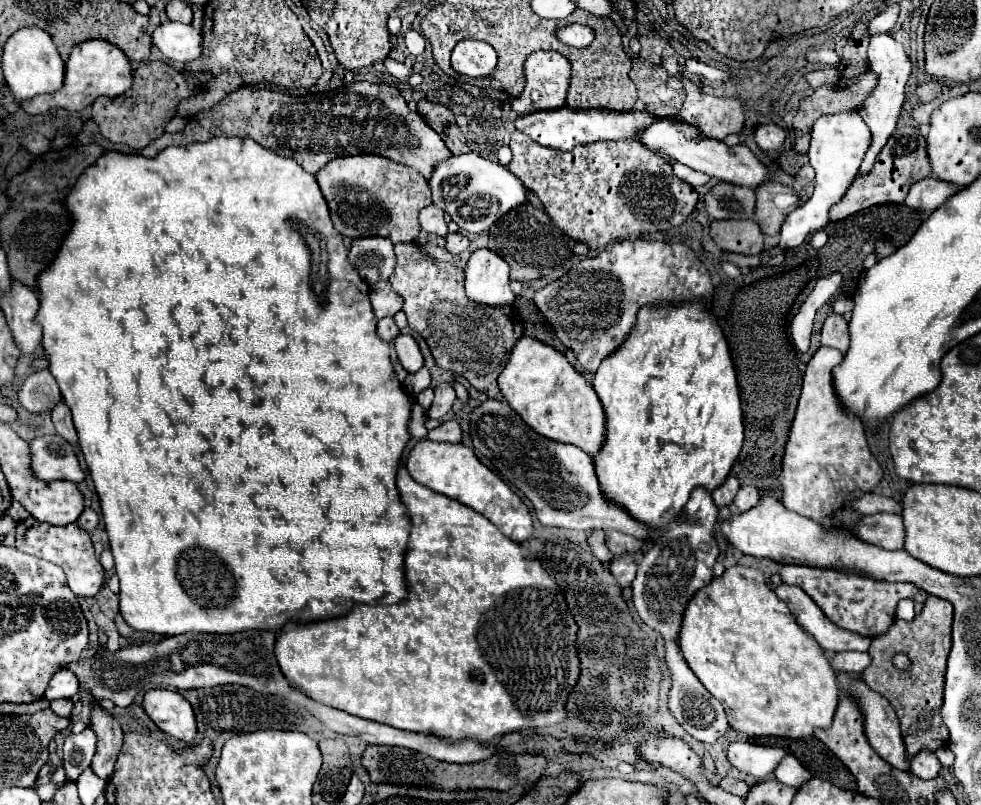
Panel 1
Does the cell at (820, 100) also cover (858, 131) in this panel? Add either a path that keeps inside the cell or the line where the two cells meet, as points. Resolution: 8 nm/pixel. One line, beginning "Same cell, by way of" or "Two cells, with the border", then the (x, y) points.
Two cells, with the border (807, 154), (809, 150), (811, 131), (814, 122), (816, 122), (816, 120), (818, 120), (820, 116), (825, 116), (831, 113), (859, 111)

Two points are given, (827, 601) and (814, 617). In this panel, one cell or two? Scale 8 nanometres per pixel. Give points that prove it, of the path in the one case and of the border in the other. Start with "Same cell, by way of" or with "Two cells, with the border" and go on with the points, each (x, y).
Two cells, with the border (791, 584), (804, 590), (818, 605), (818, 608), (824, 612), (828, 620), (831, 620), (836, 626), (848, 632), (854, 632)

